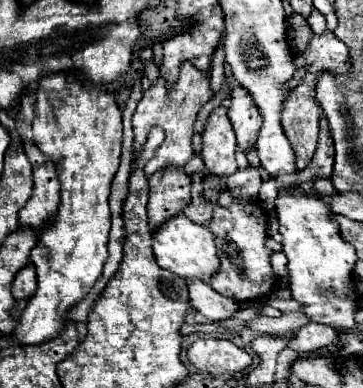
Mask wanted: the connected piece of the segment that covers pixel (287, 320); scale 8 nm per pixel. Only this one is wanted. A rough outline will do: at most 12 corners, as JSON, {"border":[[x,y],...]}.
{"border":[[304,312],[280,318],[260,316],[248,328],[286,336],[298,332],[310,318]]}

